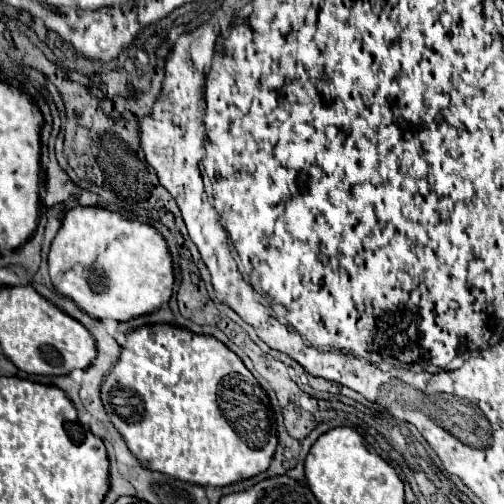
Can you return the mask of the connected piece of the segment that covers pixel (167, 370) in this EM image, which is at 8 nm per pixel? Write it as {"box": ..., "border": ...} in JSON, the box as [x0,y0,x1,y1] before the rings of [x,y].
{"box":[100,325,278,487],"border":[[[144,325],[144,327],[138,327],[130,333],[126,333],[120,359],[112,367],[112,371],[106,375],[102,389],[100,389],[100,397],[102,397],[102,405],[104,405],[112,425],[124,437],[128,449],[136,455],[136,459],[144,467],[158,471],[158,473],[166,473],[180,481],[188,481],[188,483],[202,485],[202,487],[224,487],[224,485],[230,485],[236,481],[244,481],[244,479],[250,479],[250,477],[266,471],[266,467],[270,465],[272,455],[276,451],[276,443],[278,443],[276,419],[274,419],[274,411],[272,411],[266,391],[260,387],[260,383],[254,379],[254,375],[246,369],[246,365],[240,361],[240,357],[212,335],[196,335],[196,333],[176,327],[176,325]]]}

